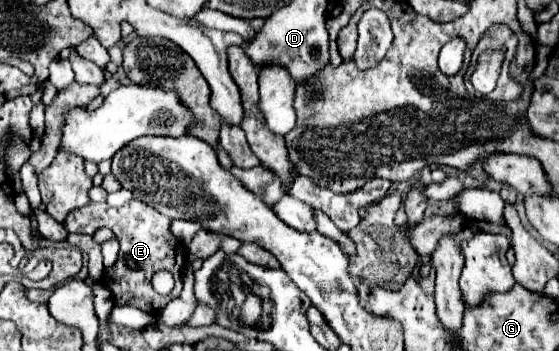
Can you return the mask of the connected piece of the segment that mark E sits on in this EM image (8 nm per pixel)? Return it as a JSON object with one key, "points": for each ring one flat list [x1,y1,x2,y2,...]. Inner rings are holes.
{"points":[[132,200,130,204,126,204,122,208,112,208,108,204,90,202,88,206,70,212,64,226,69,233,88,235,94,235,102,226,106,226,118,236,118,240,120,240,118,260,114,262,114,266,104,268,104,276,100,280,112,292,114,306,134,306,134,308,140,308,140,310,156,316,166,308,166,304,172,298,180,296,180,292,182,292,182,266,184,266,184,254,186,254,184,244,178,242,170,234,170,230,168,230,170,218,166,218,164,214,154,210,152,206,148,206,140,200],[156,270,170,270,174,274,176,286,168,296,156,294,150,286,150,276]]}

